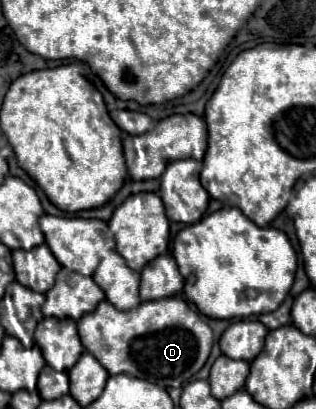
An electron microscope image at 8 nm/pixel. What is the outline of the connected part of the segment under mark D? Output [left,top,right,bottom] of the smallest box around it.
[77,297,213,389]

